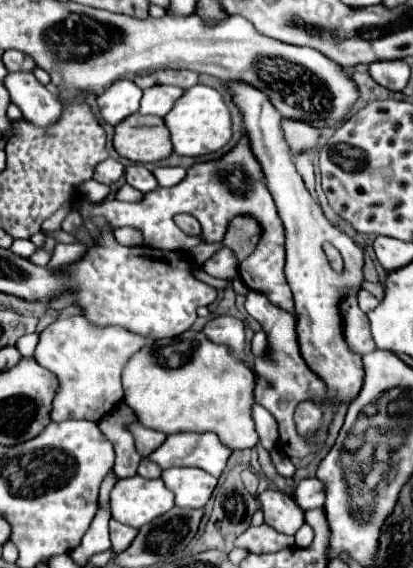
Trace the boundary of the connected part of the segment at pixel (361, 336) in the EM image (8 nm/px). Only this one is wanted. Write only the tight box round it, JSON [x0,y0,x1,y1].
[341,294,375,354]

